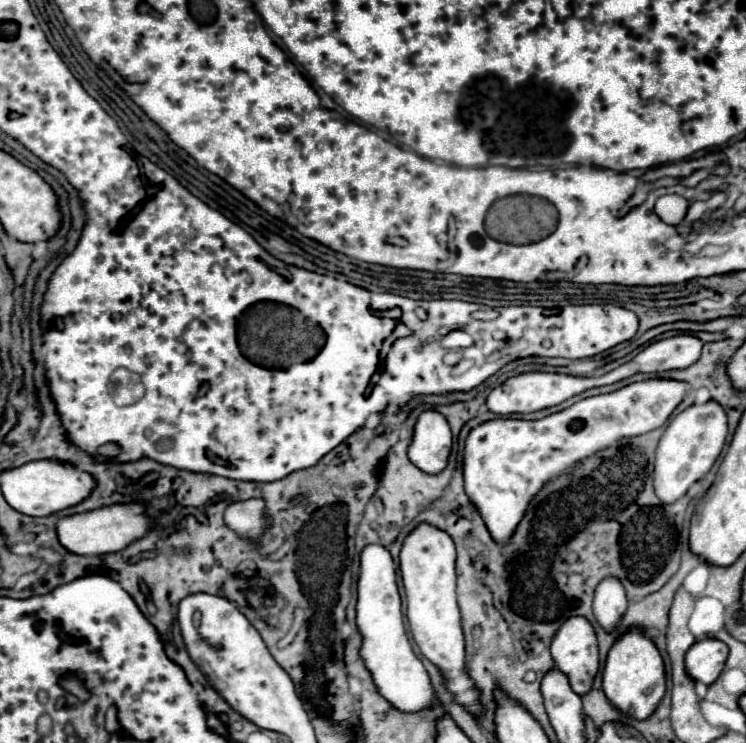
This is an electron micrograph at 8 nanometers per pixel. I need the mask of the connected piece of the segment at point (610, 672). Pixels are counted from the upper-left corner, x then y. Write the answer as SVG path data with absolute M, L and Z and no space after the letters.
M629 631L617 639L603 669L603 691L613 707L633 719L647 719L665 695L665 667L655 643L641 631Z

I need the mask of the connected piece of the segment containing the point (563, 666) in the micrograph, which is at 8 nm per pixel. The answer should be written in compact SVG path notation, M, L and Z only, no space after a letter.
M571 617L563 623L563 627L557 631L553 643L551 643L551 655L555 661L555 667L567 675L571 689L577 695L587 695L593 687L593 679L599 671L599 651L597 651L597 637L591 627L591 623L585 617Z

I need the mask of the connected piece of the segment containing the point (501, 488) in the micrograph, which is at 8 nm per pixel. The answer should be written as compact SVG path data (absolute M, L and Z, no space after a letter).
M647 379L647 381L631 383L607 395L587 397L583 401L577 401L569 409L563 409L539 421L493 419L475 427L465 441L465 453L463 453L463 475L467 477L465 493L469 501L475 505L475 509L479 511L481 519L485 521L491 539L501 545L509 543L513 531L517 529L517 523L521 523L521 519L525 517L529 501L537 495L537 491L541 491L541 487L545 487L545 483L557 479L559 475L569 475L569 471L573 471L573 467L577 467L581 459L587 459L589 455L595 455L605 447L613 447L625 437L637 437L657 427L663 427L669 415L673 413L673 409L683 401L685 393L687 393L687 383L683 381Z

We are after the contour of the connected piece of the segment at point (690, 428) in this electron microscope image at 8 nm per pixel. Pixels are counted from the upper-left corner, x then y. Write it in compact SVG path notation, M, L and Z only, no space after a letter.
M707 401L703 405L691 405L689 409L681 411L665 429L657 445L655 457L655 471L653 471L653 489L655 495L663 503L675 503L681 499L687 489L703 479L725 445L727 437L727 415L723 407L715 401Z

